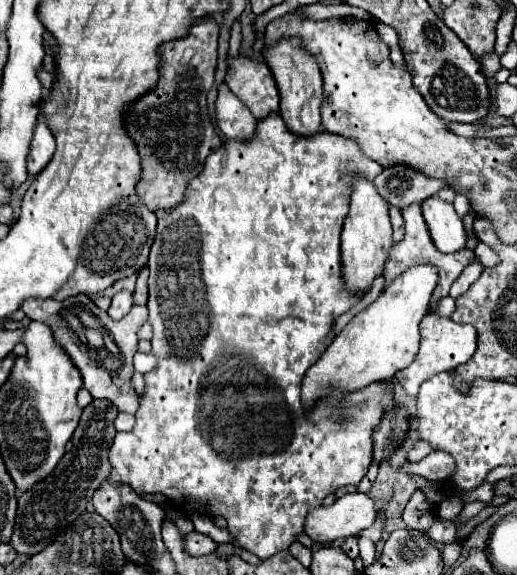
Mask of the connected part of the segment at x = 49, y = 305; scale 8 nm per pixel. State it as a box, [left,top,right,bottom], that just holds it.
[21,295,147,413]

